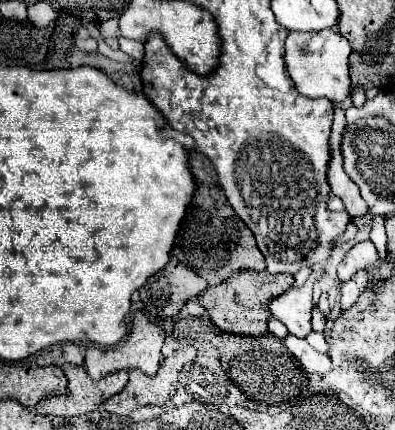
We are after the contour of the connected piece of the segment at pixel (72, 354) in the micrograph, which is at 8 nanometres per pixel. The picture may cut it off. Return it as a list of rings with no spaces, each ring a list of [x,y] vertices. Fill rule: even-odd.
[[[66,343],[62,347],[62,357],[68,361],[68,363],[74,363],[74,365],[84,365],[84,355],[82,355],[82,349],[76,345],[76,343]]]

